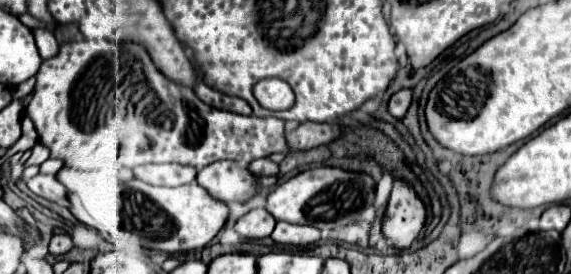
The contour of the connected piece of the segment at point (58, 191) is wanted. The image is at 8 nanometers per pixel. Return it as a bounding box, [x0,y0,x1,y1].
[25,175,65,203]

